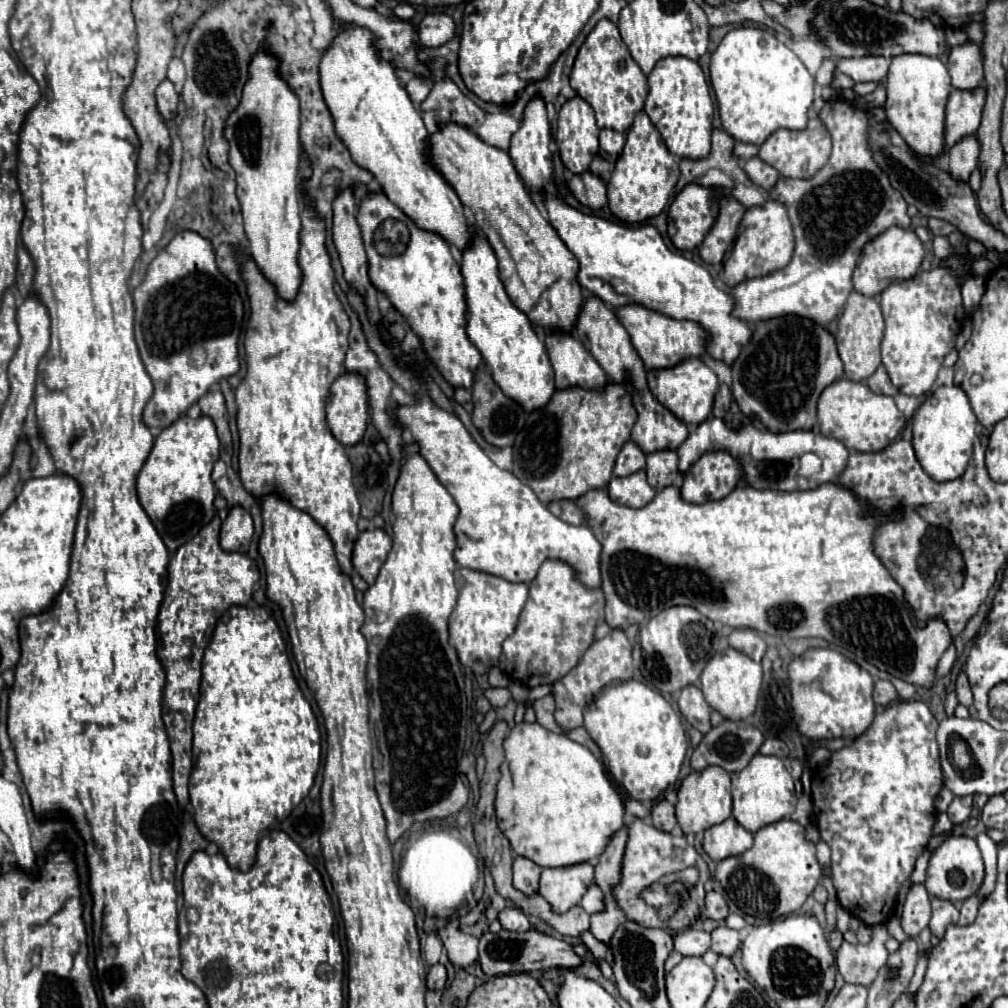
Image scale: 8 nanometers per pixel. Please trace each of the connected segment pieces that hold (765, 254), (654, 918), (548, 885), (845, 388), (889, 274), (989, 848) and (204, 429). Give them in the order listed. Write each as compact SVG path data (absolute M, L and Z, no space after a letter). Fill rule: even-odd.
M767 200L761 206L749 208L745 212L745 226L741 228L741 234L737 236L737 242L733 246L733 262L739 264L739 268L743 270L743 280L749 278L761 278L767 276L775 270L781 270L789 264L791 256L793 256L793 228L791 228L791 220L787 216L787 210L781 202L777 200Z
M635 820L629 826L629 840L627 840L627 848L625 848L625 858L623 858L623 870L621 870L621 884L619 888L615 888L615 896L619 906L627 912L629 920L641 922L647 928L685 928L687 924L691 924L691 912L681 912L681 916L673 916L669 920L661 920L657 910L647 906L641 898L639 892L643 888L647 888L651 882L659 880L665 874L683 870L683 868L697 868L699 870L699 880L707 880L709 878L709 870L705 860L695 852L695 848L691 844L687 844L687 840L683 836L673 836L669 832L657 830L655 826L651 826L645 820Z
M575 864L567 868L545 868L539 878L539 894L551 904L555 914L565 914L577 906L593 882L591 864Z
M845 378L823 390L817 408L817 420L823 436L843 442L851 452L881 452L901 434L907 424L891 396L875 394L865 382L853 382Z
M893 226L885 232L881 232L875 240L867 242L867 246L861 252L859 264L853 272L853 288L865 296L879 296L887 284L895 280L909 280L923 260L923 246L921 240L915 236L913 230L905 230L899 226Z
M985 832L977 834L975 840L977 840L977 846L979 846L983 862L985 862L985 880L983 880L981 888L979 888L979 896L985 898L995 888L995 878L997 878L997 844Z
M181 416L155 438L151 454L137 476L137 488L141 506L171 554L175 554L179 546L193 540L201 526L209 524L215 516L215 486L211 480L211 470L217 460L219 438L213 420L207 416L199 416L195 420Z

